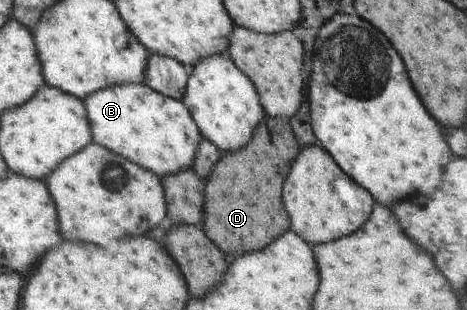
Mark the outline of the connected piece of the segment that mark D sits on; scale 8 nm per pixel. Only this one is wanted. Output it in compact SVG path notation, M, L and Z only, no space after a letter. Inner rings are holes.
M268 114L255 128L251 140L242 148L222 153L205 182L204 213L201 227L212 243L225 255L230 264L235 258L250 252L263 250L278 236L290 230L291 221L282 201L283 183L291 170L300 147L289 123Z

